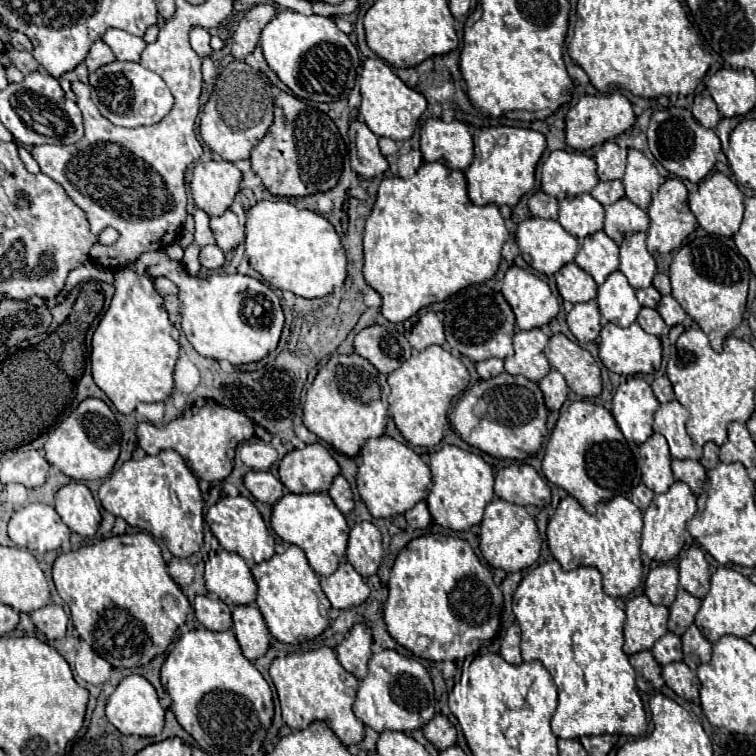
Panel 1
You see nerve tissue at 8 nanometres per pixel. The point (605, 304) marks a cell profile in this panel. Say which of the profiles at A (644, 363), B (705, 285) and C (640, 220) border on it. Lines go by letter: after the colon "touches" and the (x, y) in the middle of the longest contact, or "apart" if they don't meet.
A: touches (617, 324)
B: apart
C: apart

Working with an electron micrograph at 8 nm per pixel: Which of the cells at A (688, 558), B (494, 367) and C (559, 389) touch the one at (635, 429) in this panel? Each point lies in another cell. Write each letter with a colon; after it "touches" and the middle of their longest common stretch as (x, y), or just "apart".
A: apart
B: apart
C: apart

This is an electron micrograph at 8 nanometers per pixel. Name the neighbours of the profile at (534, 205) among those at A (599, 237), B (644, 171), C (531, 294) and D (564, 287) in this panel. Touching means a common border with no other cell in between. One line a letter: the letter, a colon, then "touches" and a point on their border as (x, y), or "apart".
A: apart
B: apart
C: apart
D: apart

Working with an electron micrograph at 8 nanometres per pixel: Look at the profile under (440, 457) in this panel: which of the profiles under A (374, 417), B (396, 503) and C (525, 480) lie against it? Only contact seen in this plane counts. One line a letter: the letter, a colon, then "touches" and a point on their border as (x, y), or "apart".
A: apart
B: touches (427, 495)
C: touches (493, 485)

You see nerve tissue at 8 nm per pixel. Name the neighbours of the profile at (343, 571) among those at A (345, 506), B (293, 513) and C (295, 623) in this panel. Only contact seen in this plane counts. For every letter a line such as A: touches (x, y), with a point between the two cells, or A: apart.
A: apart
B: touches (332, 572)
C: touches (322, 590)

